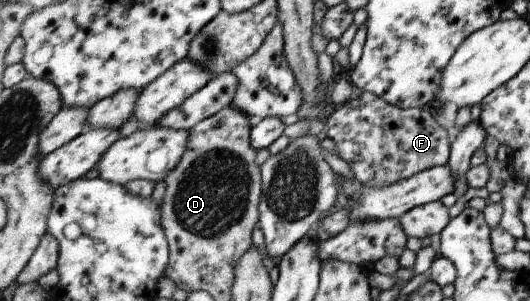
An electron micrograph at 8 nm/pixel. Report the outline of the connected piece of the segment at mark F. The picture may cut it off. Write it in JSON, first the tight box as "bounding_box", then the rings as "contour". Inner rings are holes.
{"bounding_box":[326,92,452,187],"contour":[[[358,92],[350,102],[337,107],[327,119],[326,126],[326,137],[337,145],[333,154],[345,160],[359,186],[387,187],[396,184],[418,173],[447,165],[452,154],[450,135],[431,110],[423,107],[403,109],[371,92]]]}

